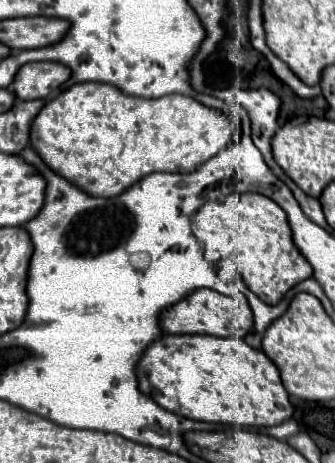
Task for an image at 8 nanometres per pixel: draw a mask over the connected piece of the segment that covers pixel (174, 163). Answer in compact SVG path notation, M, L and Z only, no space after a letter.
M86 82L66 88L42 106L30 126L30 144L48 168L70 184L76 184L88 196L112 198L152 172L192 172L196 166L220 152L234 138L238 128L238 118L206 108L190 96L170 94L148 100L122 94L118 88L108 84Z

